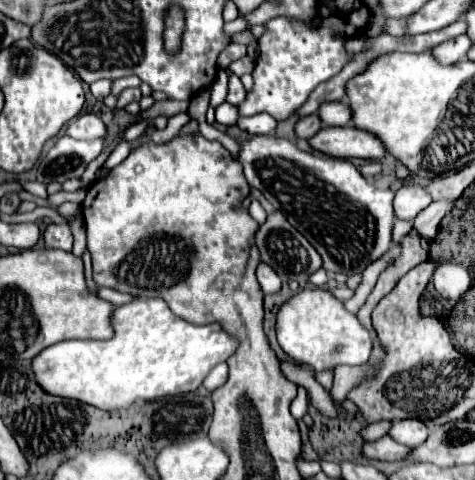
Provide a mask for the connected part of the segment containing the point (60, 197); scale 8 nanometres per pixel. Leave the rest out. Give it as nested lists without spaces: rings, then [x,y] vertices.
[[[60,190],[56,194],[50,194],[48,200],[56,206],[64,204],[64,202],[76,202],[76,204],[82,204],[82,200],[86,198],[86,190],[78,190],[78,192],[66,192],[66,190]]]

